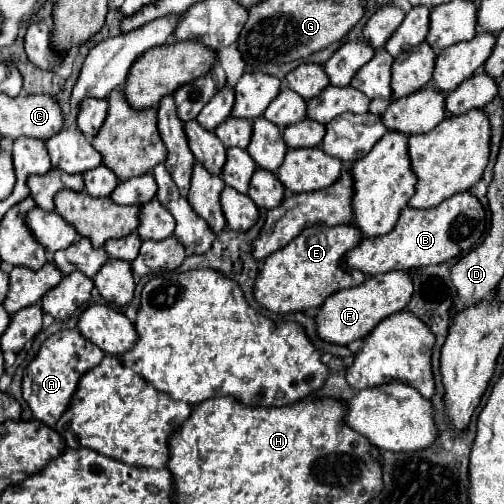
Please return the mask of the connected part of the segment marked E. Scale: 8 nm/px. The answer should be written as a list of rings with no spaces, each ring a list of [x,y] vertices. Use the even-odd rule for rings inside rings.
[[[353,224],[341,226],[311,226],[301,232],[299,238],[291,240],[285,248],[271,254],[263,266],[261,276],[255,284],[255,298],[273,312],[301,312],[317,310],[323,306],[325,298],[345,290],[349,286],[361,286],[367,280],[367,274],[355,268],[345,266],[345,256],[349,250],[357,248],[363,242],[363,234]]]

